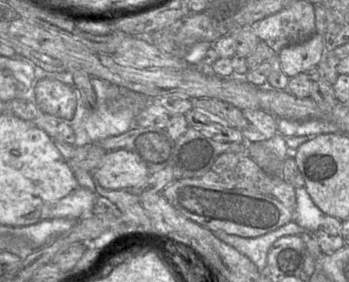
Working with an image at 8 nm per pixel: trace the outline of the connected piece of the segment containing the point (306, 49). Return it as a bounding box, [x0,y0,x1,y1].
[277,32,325,78]

